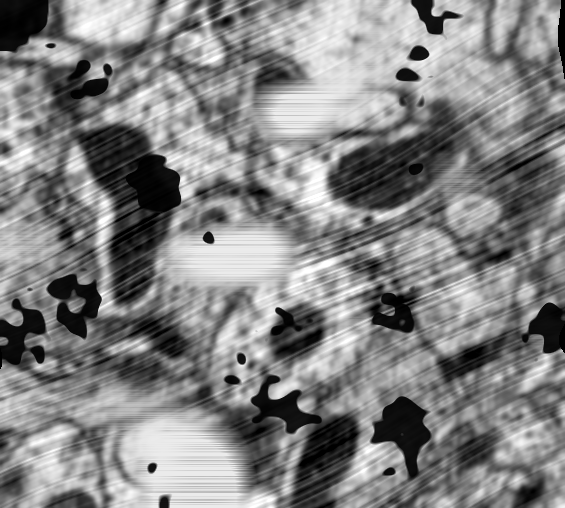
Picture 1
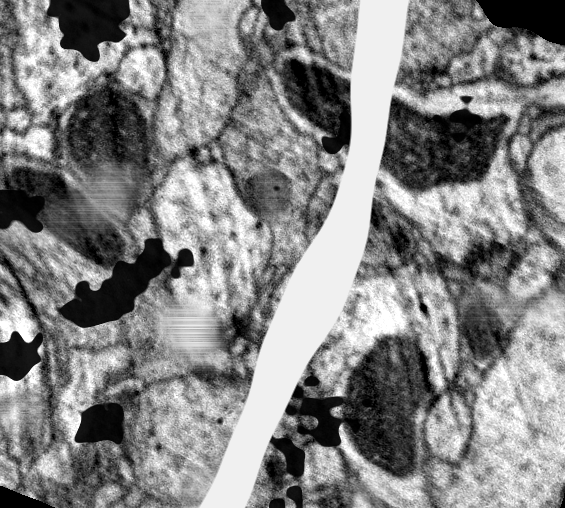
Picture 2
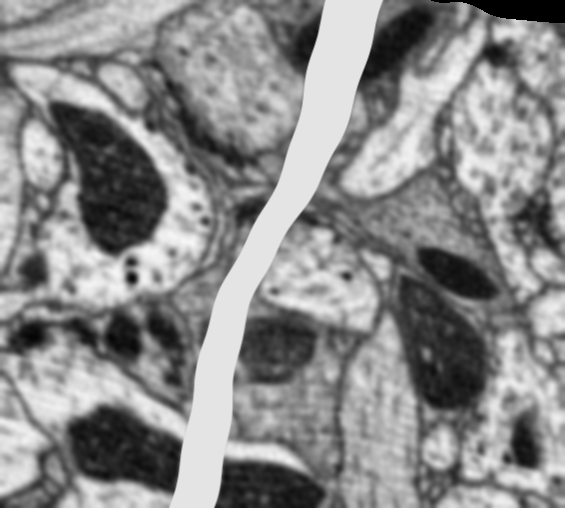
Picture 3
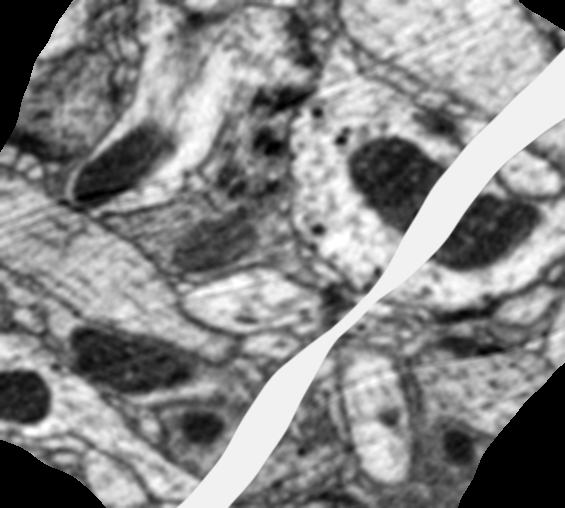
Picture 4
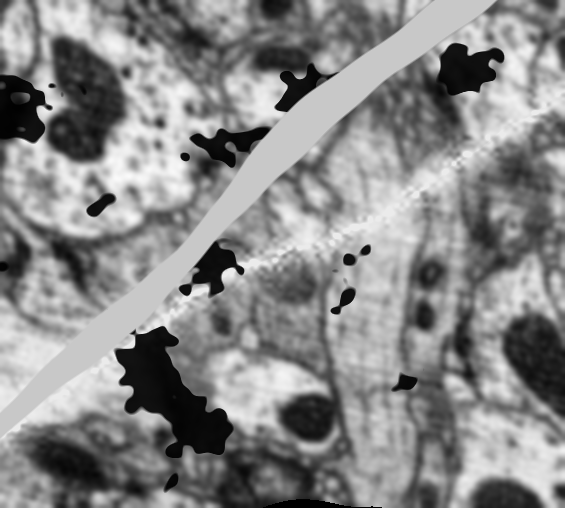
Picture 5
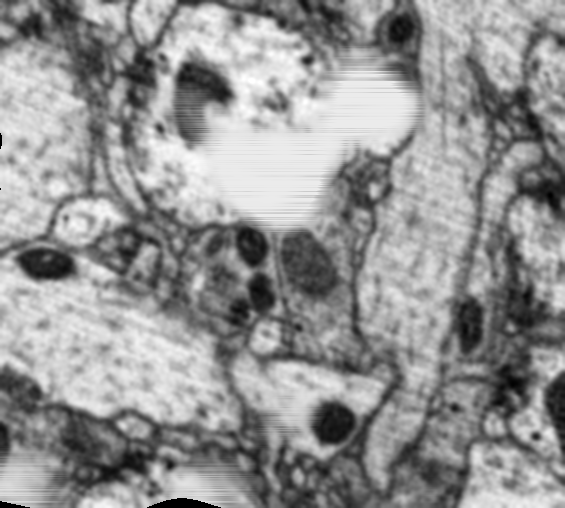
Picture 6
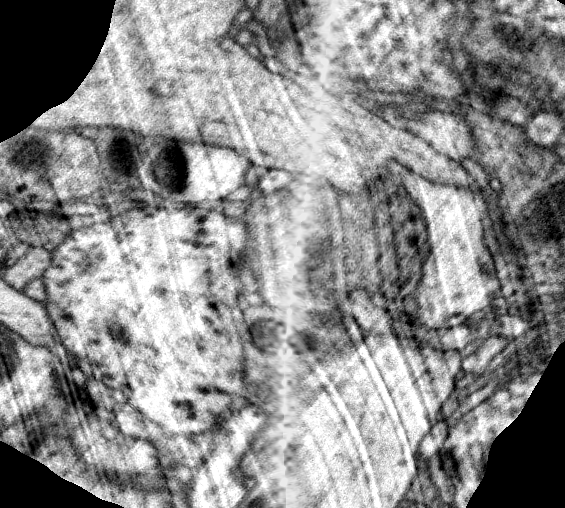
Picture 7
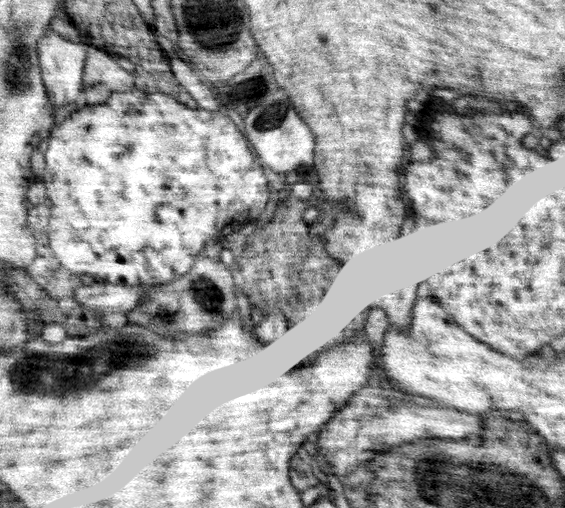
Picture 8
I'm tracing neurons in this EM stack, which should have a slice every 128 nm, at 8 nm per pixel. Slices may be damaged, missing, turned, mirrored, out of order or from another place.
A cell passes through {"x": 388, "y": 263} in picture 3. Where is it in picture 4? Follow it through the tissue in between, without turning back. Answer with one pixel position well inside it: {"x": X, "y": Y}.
{"x": 276, "y": 347}

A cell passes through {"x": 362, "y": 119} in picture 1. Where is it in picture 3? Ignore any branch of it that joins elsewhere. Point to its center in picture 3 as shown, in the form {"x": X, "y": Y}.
{"x": 44, "y": 159}

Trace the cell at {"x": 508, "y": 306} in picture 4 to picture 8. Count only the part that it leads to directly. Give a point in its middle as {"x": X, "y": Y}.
{"x": 102, "y": 69}

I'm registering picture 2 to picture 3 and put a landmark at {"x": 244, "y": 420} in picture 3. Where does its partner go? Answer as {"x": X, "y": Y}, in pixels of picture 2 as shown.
{"x": 310, "y": 159}

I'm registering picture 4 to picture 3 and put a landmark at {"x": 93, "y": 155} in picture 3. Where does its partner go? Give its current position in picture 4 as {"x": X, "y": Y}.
{"x": 485, "y": 215}

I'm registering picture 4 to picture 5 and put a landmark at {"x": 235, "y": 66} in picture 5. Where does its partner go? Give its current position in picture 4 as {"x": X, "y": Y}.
{"x": 403, "y": 357}

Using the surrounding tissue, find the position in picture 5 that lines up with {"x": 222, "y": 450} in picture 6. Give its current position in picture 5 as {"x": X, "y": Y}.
{"x": 224, "y": 470}

